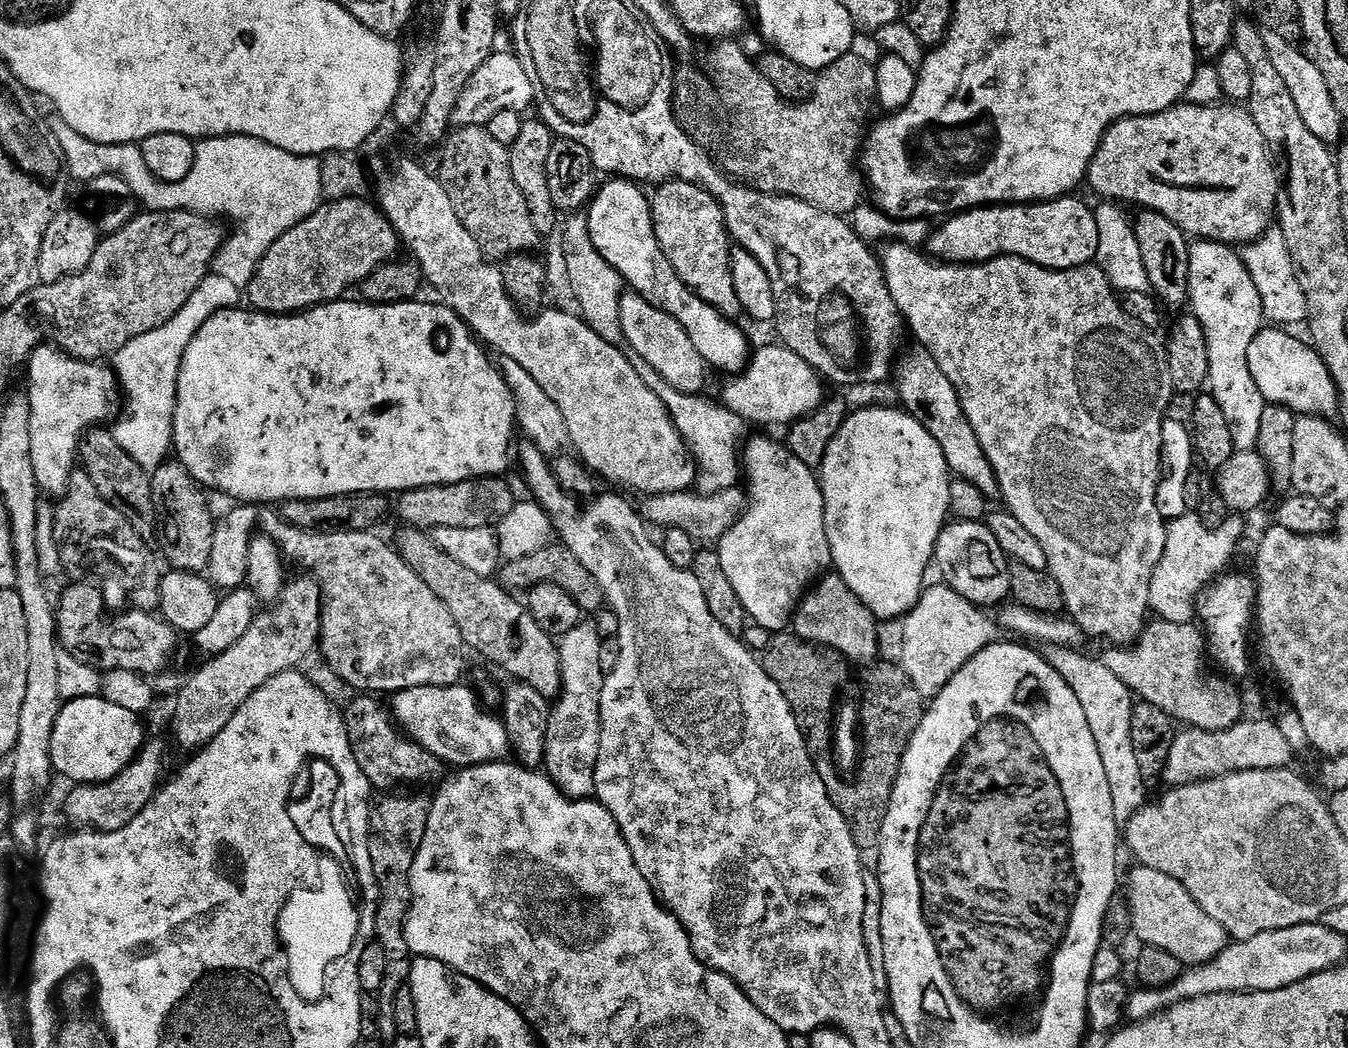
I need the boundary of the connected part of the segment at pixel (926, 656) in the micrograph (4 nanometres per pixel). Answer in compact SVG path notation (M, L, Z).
M946 584L929 585L921 593L920 603L905 617L901 665L912 680L915 691L933 700L982 649L995 643L999 625L984 616L977 605L966 600Z

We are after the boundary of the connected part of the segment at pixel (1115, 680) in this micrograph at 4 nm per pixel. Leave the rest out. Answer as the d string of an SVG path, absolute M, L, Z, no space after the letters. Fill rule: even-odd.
M1056 644L1045 645L1042 650L1044 660L1068 682L1084 706L1091 732L1095 734L1099 752L1103 756L1107 780L1111 784L1115 822L1124 828L1148 802L1148 784L1141 774L1141 766L1138 765L1138 758L1134 753L1132 722L1136 704L1133 693L1116 674L1110 673L1101 659L1090 658L1082 653L1083 651L1058 647Z

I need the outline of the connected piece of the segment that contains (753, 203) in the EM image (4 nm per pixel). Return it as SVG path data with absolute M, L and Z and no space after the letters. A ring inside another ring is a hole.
M719 163L712 167L712 188L707 191L710 195L717 200L720 204L722 211L724 212L724 220L727 224L728 235L731 237L733 241L737 244L740 243L739 246L743 251L750 253L754 259L762 266L762 270L766 270L766 274L768 275L768 281L772 283L772 298L774 301L775 311L778 313L780 311L780 336L782 339L783 347L789 348L790 350L794 350L797 352L804 361L811 368L815 368L817 372L820 373L821 377L827 378L830 374L830 360L822 360L820 356L822 356L822 350L820 350L820 346L818 346L818 342L816 340L824 340L826 338L826 318L830 316L830 310L832 310L832 306L836 306L838 302L840 302L840 288L842 290L846 290L858 304L860 304L860 308L862 308L862 312L864 312L864 316L866 316L866 320L868 320L868 328L870 328L870 334L872 334L872 346L876 348L876 360L872 360L874 364L872 364L872 368L868 370L868 378L870 378L870 386L880 386L884 379L891 377L894 372L894 366L886 366L886 364L890 363L890 356L896 356L892 353L892 348L894 348L894 344L890 344L892 342L892 330L898 326L898 322L906 322L904 317L901 316L900 311L898 310L898 306L894 305L893 308L890 308L890 304L888 304L888 300L886 300L886 294L892 294L892 292L884 292L885 286L887 286L890 282L882 282L882 278L886 275L885 269L880 267L878 261L876 261L876 256L871 252L869 245L864 243L862 238L858 236L858 234L854 234L851 230L850 226L847 225L845 217L835 216L832 213L826 213L817 211L817 208L814 205L807 204L805 201L800 201L798 198L788 197L788 196L774 196L768 195L766 193L757 192L755 189L747 186L744 183L733 182L729 175L720 167ZM792 216L804 216L800 220L800 224L796 224L792 228ZM874 290L878 290L878 298L882 298L882 300L878 300L878 304L872 300L874 296L870 296L870 294L874 294Z

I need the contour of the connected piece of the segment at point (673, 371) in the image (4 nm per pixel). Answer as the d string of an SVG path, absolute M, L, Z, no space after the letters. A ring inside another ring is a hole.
M626 294L620 300L620 317L622 318L622 328L624 330L624 339L627 347L632 347L646 363L652 367L651 371L661 375L676 391L684 395L701 395L705 390L704 383L708 380L710 366L698 354L694 342L690 342L690 334L674 319L670 314L666 314L661 308L655 308L650 302L646 302L641 296L635 294Z

